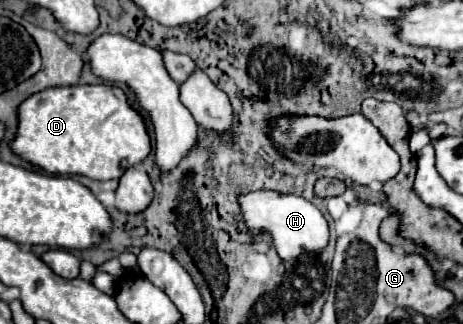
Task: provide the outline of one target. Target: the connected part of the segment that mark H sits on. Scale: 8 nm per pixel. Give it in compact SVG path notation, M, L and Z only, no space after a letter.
M255 190L237 196L239 216L251 234L267 232L281 260L299 260L303 254L321 254L329 244L329 224L325 216L305 198L273 190Z

